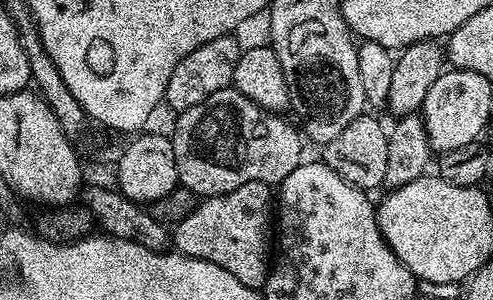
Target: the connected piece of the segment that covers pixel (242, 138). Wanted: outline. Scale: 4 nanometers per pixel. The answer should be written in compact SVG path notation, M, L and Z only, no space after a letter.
M231 86L179 112L175 116L176 128L170 131L179 186L190 189L197 197L211 197L225 195L247 183L280 185L306 159L305 140L297 124L287 123L284 117L259 107Z

